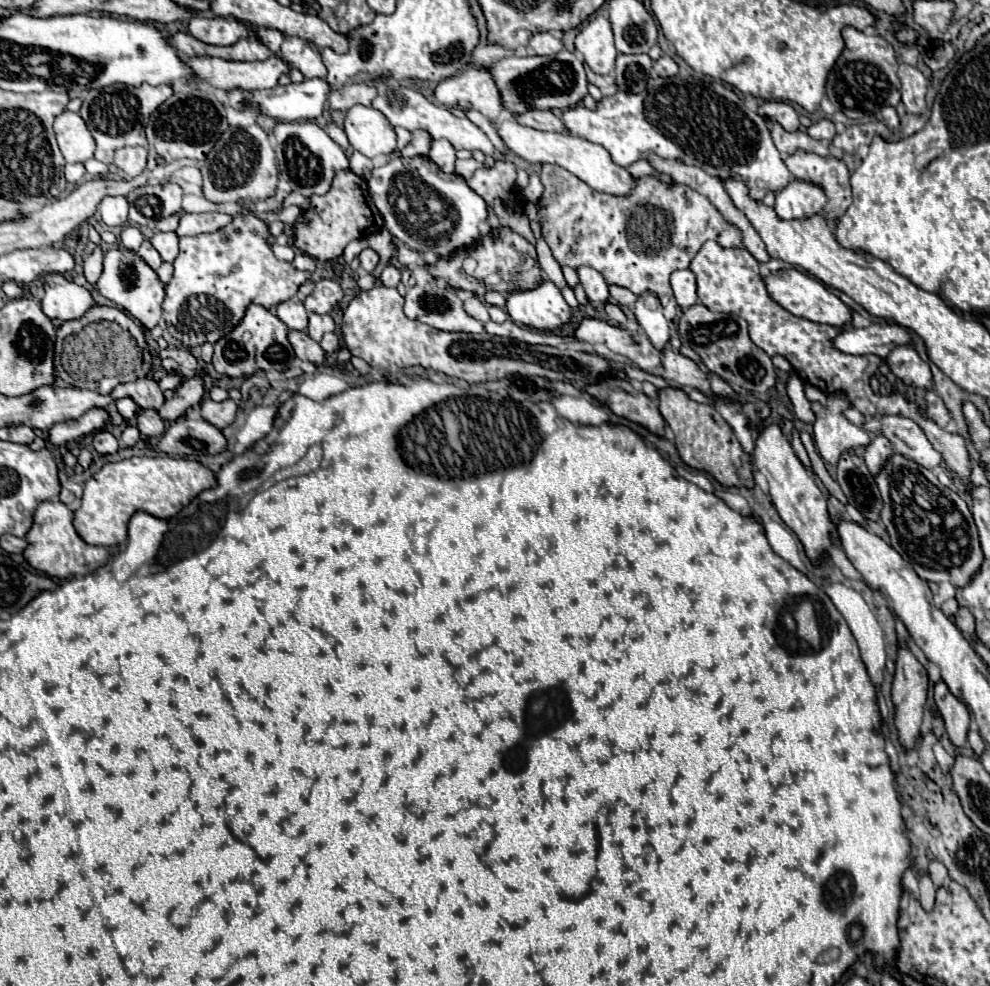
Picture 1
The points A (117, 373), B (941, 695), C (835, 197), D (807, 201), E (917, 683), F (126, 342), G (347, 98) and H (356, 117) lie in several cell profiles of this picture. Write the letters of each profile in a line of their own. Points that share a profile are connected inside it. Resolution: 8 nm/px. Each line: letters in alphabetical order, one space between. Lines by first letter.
A F
B
C
D
E
G
H

